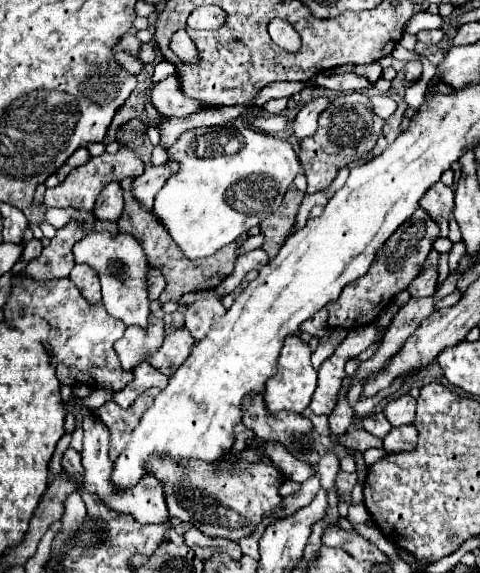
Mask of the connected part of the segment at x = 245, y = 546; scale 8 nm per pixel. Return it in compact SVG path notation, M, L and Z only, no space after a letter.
M264 519L264 523L258 527L258 531L254 531L254 535L248 535L244 539L240 539L240 547L242 547L242 553L244 555L250 555L250 557L258 557L258 539L262 537L264 529L268 527L268 519Z

